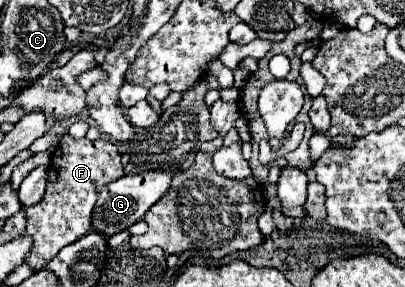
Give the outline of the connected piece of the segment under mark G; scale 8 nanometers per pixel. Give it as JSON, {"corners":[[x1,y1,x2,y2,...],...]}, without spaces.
{"corners":[[144,171,136,175,124,175,118,181,104,185,100,189,100,197,94,207,92,229,100,231,106,237,112,237,114,233,128,229,132,223,142,219,146,211,168,191,172,177,174,177,174,171]]}

